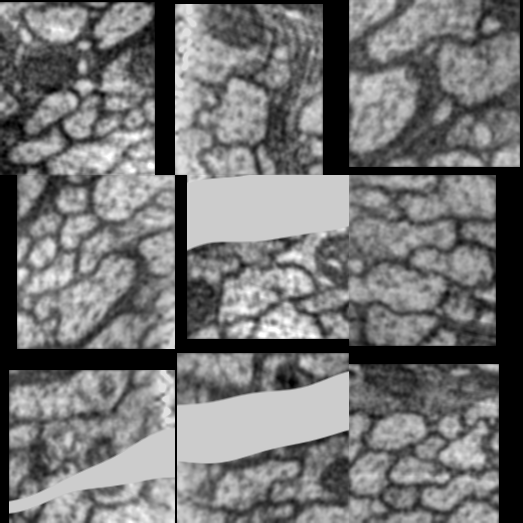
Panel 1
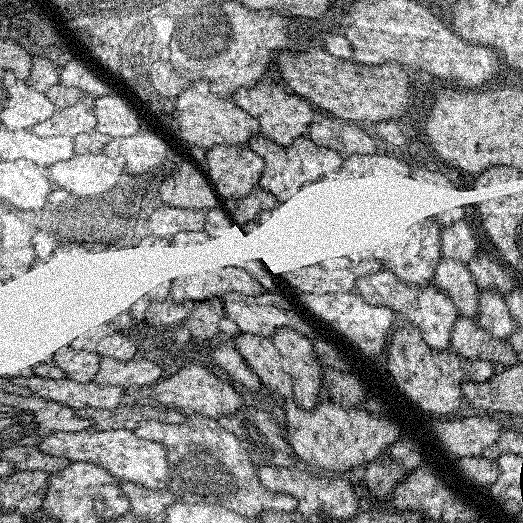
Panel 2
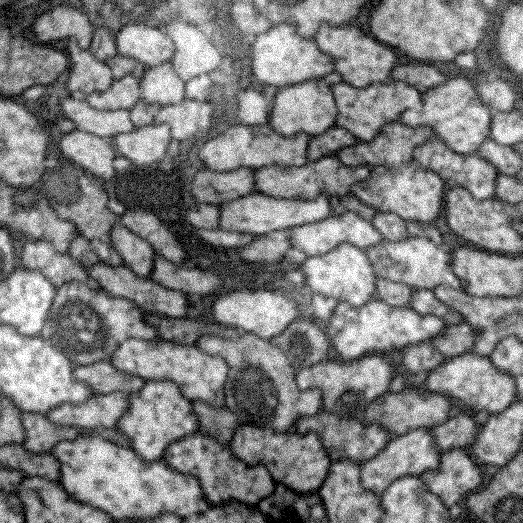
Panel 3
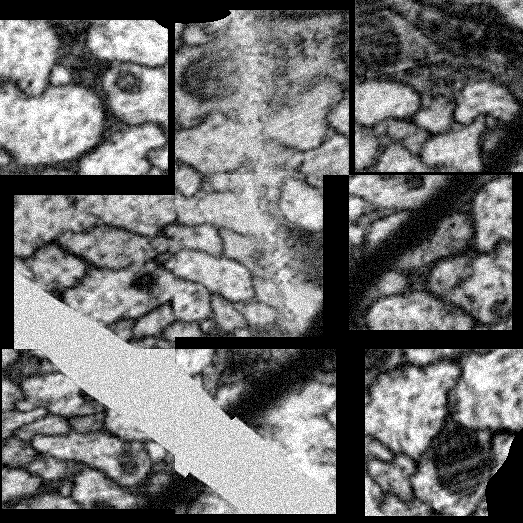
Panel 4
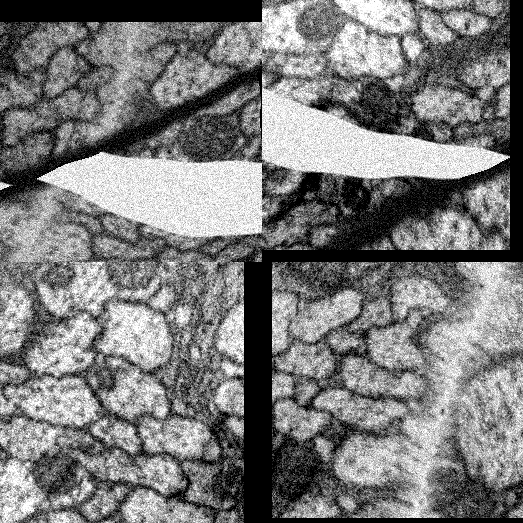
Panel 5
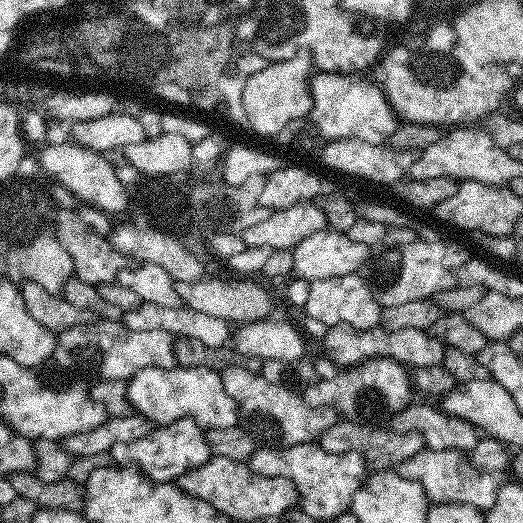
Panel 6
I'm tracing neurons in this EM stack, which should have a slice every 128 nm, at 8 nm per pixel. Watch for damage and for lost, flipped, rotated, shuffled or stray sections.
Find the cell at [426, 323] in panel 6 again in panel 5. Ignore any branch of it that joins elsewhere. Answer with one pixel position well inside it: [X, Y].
[302, 67]

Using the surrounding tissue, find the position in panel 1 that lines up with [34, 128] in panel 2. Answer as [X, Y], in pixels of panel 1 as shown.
[449, 475]

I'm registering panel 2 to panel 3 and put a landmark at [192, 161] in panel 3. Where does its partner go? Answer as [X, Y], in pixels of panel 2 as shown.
[158, 196]

